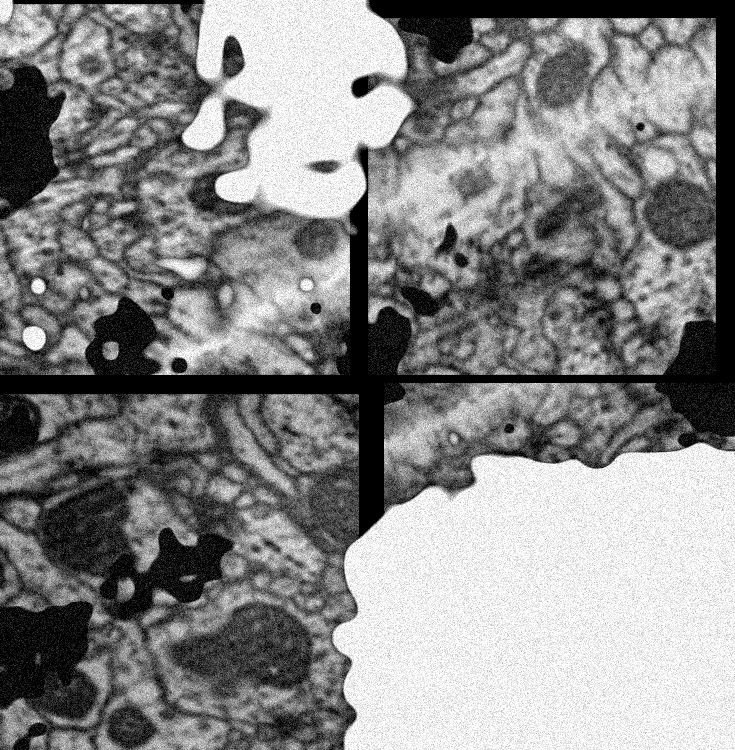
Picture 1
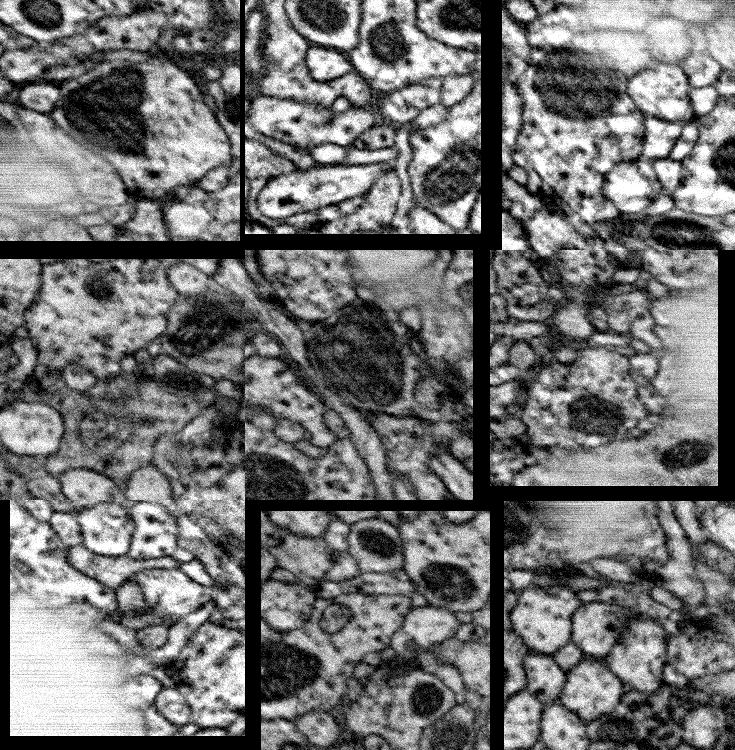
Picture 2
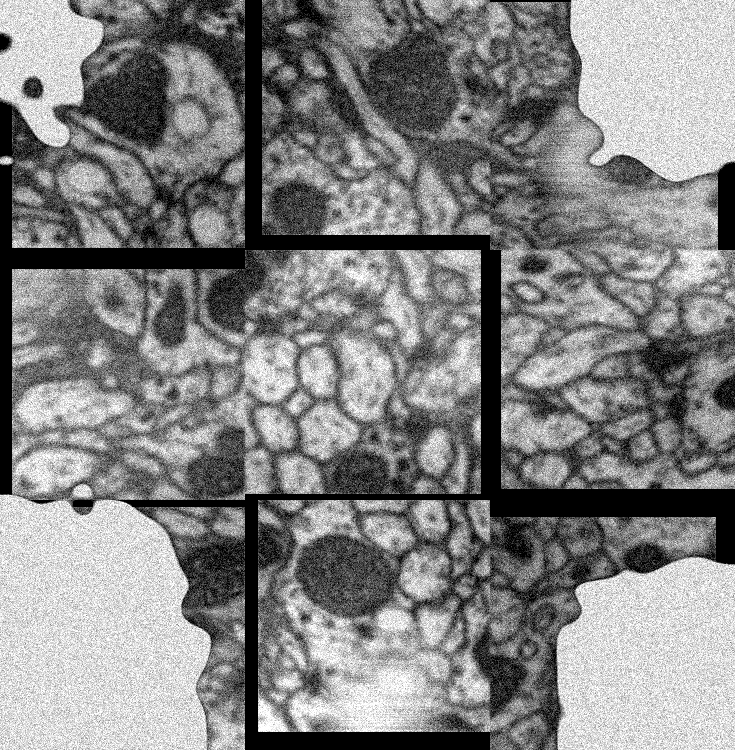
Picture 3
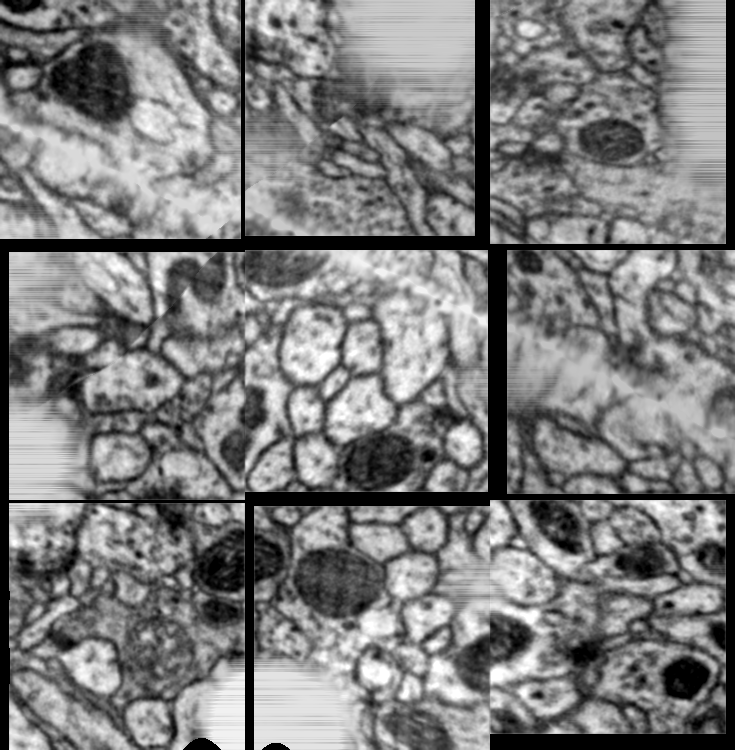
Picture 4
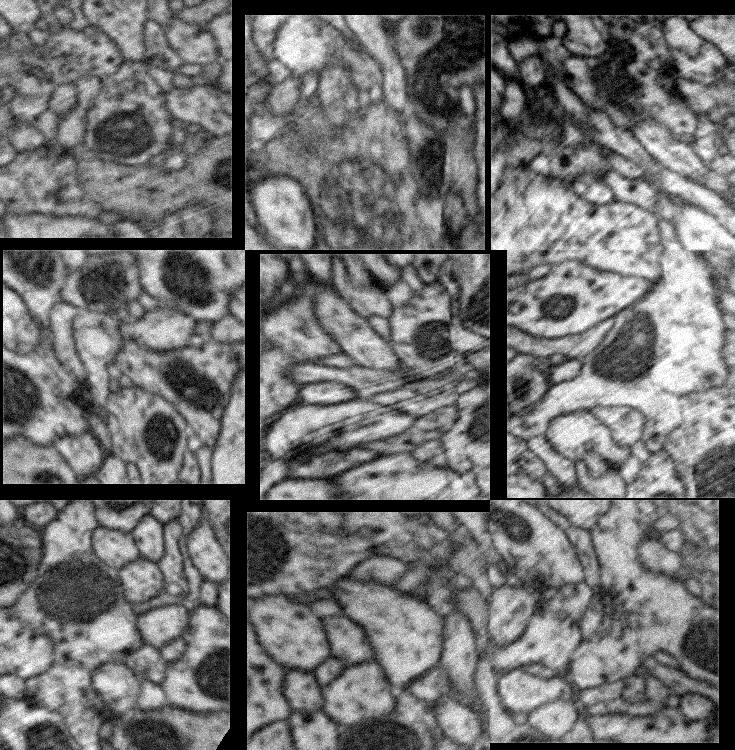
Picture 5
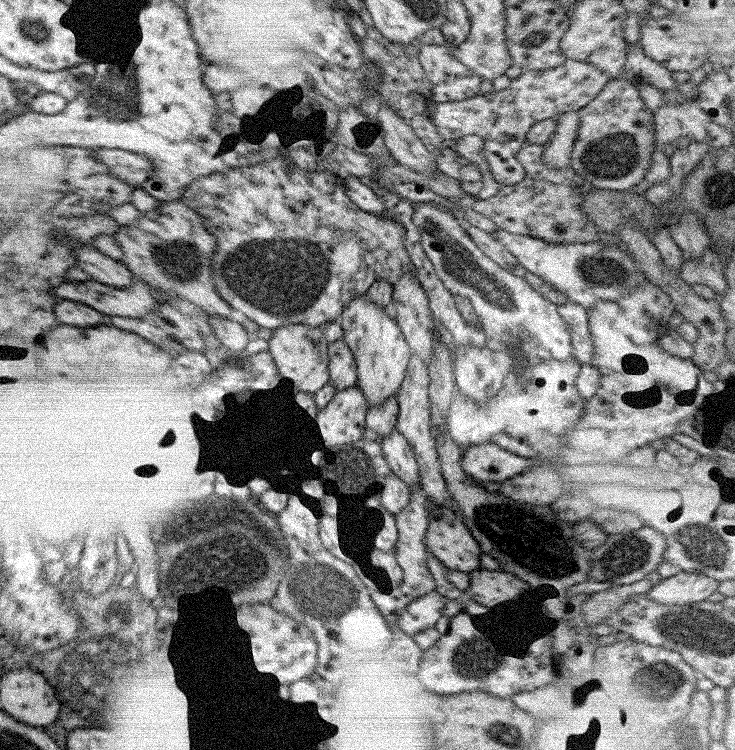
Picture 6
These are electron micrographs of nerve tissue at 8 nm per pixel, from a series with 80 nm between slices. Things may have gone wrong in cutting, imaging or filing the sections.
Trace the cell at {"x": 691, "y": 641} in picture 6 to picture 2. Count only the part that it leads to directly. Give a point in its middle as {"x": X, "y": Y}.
{"x": 478, "y": 664}

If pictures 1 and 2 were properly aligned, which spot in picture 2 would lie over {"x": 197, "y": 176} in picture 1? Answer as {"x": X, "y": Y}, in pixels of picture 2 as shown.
{"x": 567, "y": 401}

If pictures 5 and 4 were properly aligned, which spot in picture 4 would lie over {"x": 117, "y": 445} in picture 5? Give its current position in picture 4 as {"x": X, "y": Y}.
{"x": 610, "y": 686}

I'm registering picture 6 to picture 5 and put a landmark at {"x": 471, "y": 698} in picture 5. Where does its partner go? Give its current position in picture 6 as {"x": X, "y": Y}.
{"x": 419, "y": 446}

